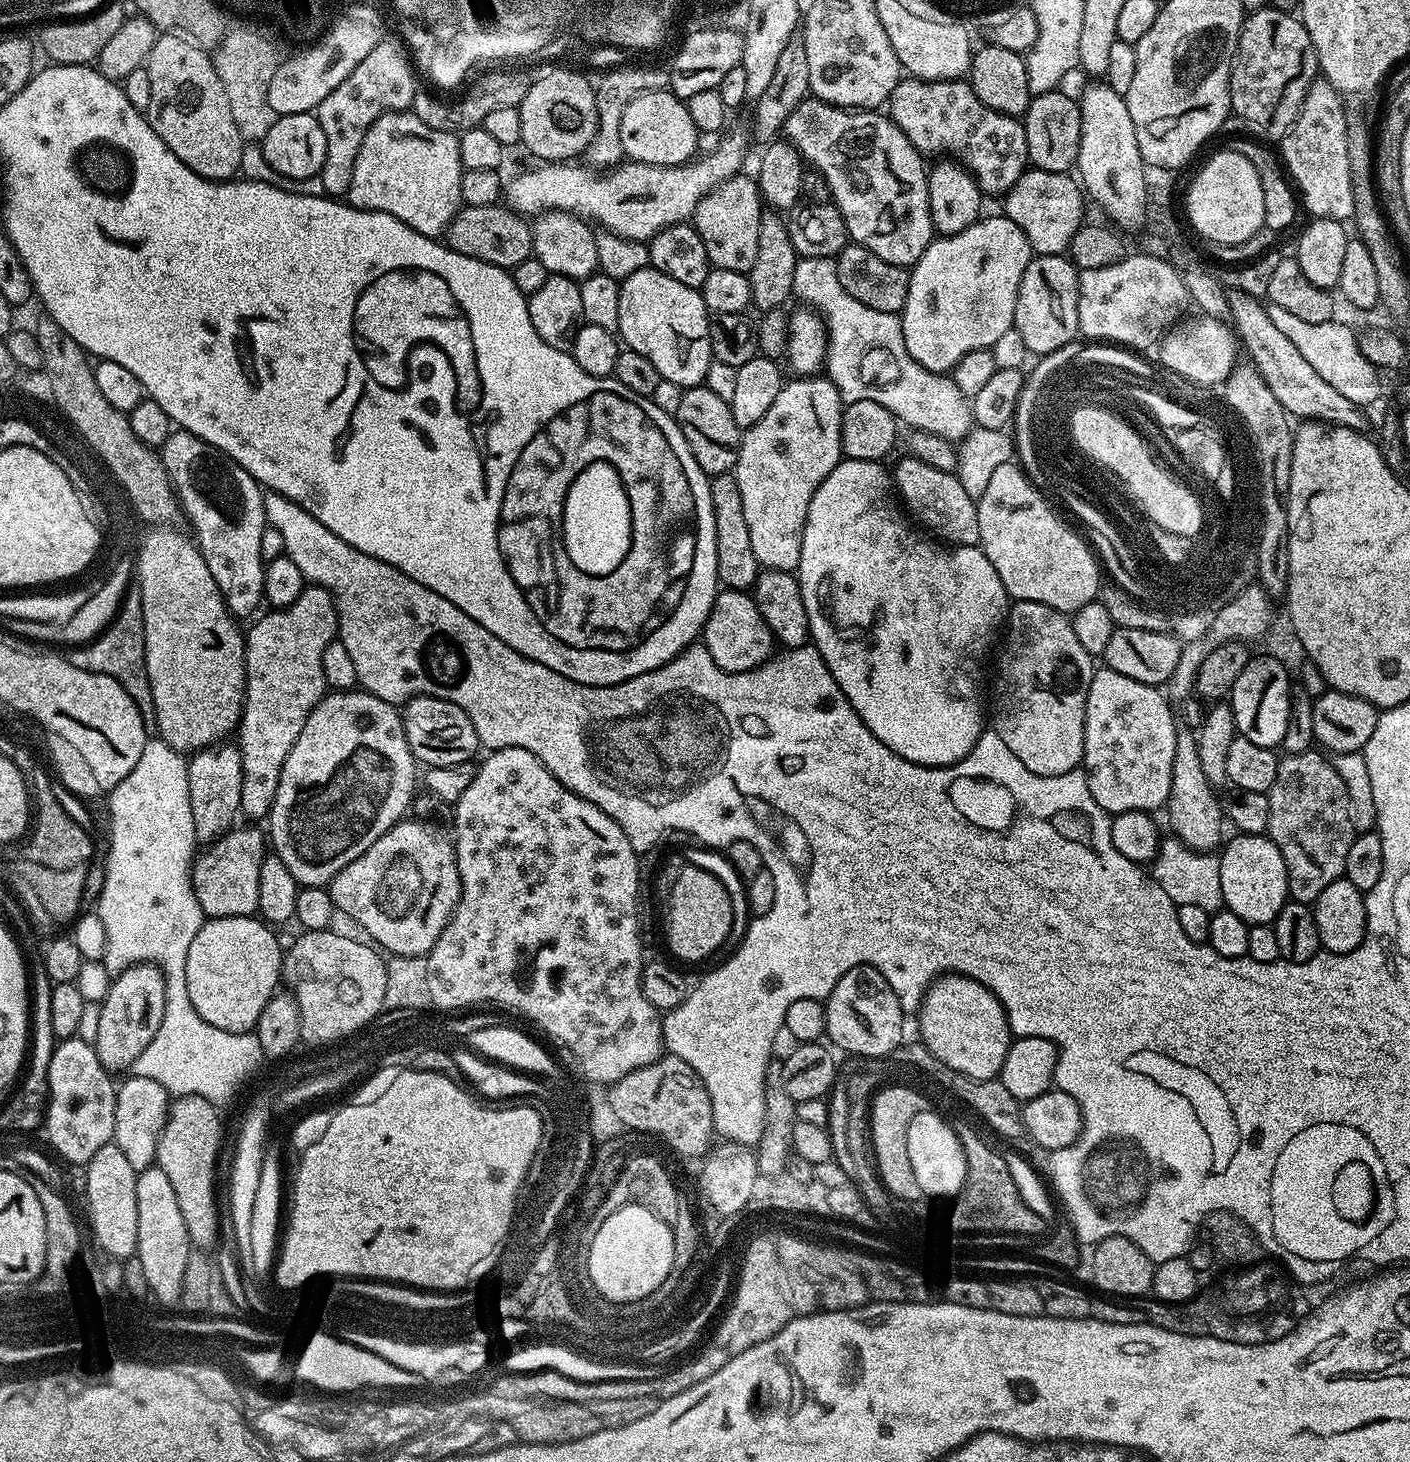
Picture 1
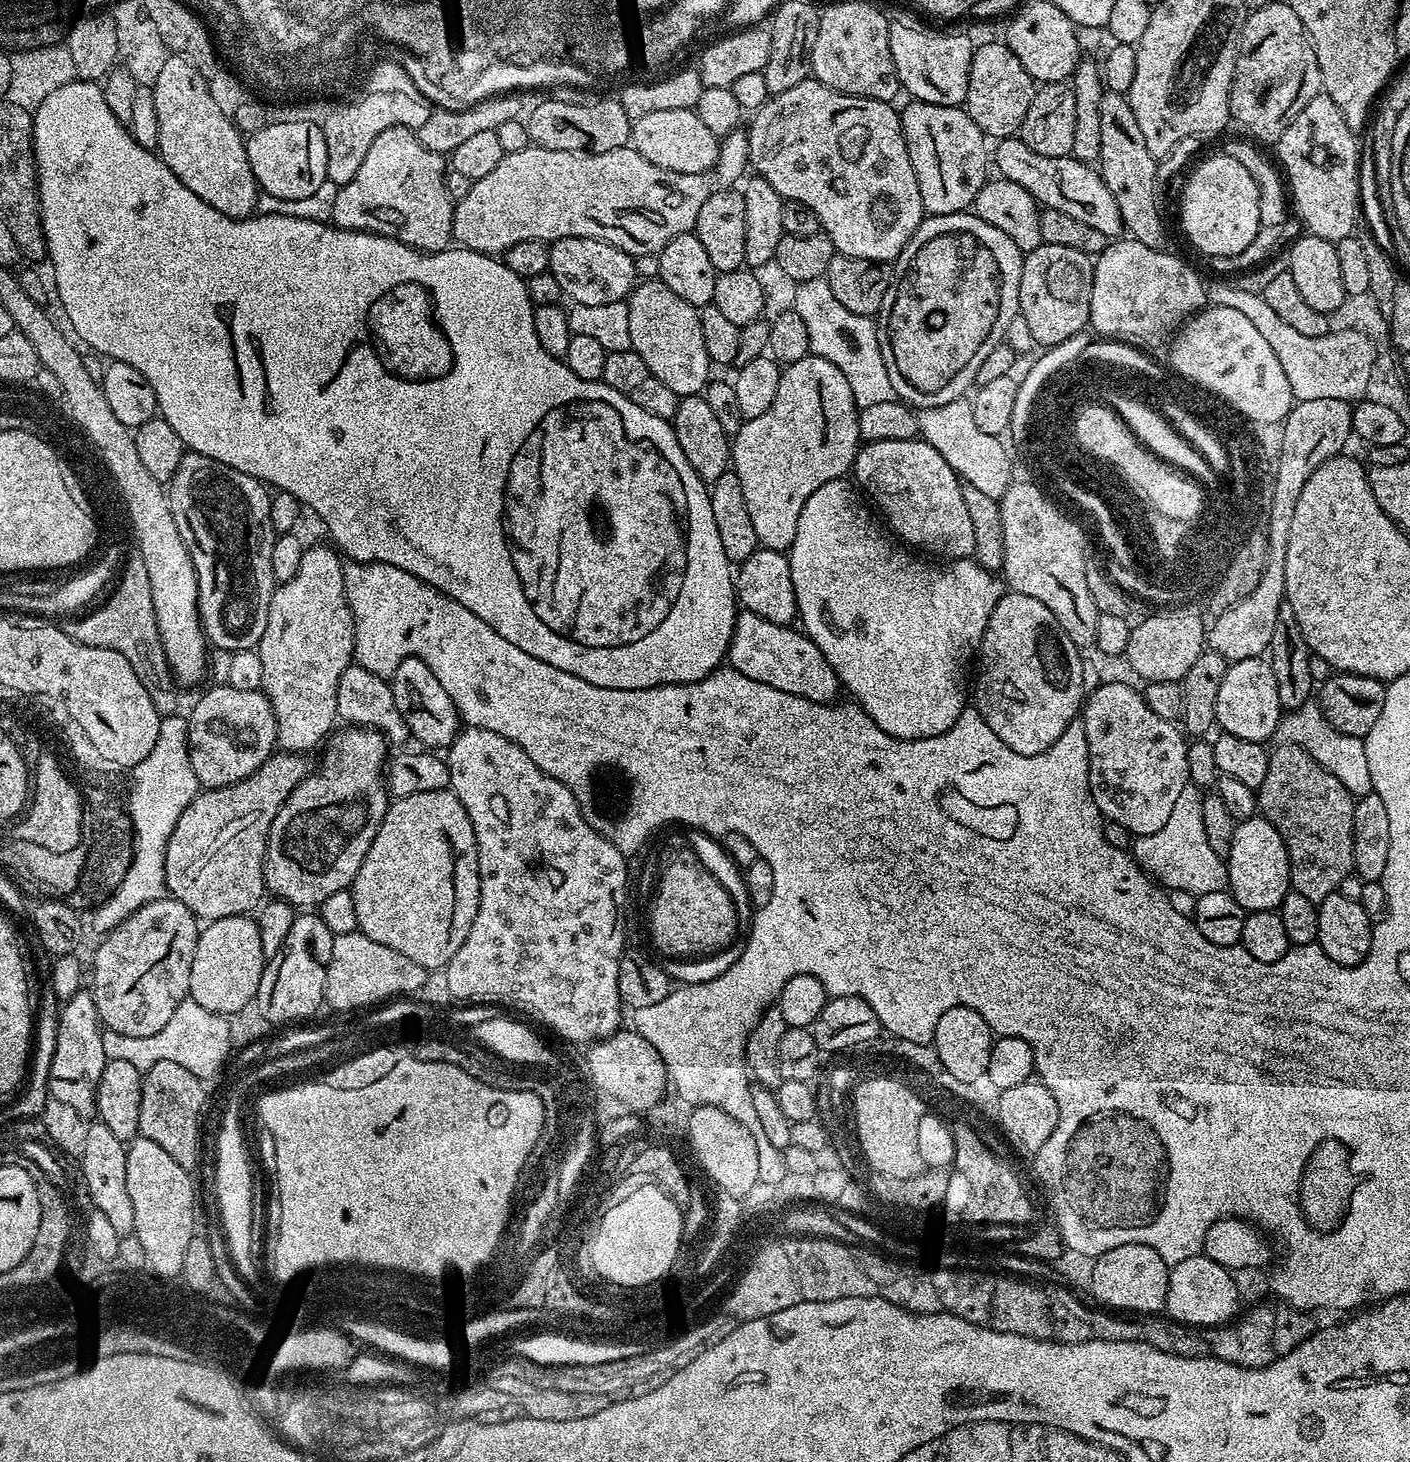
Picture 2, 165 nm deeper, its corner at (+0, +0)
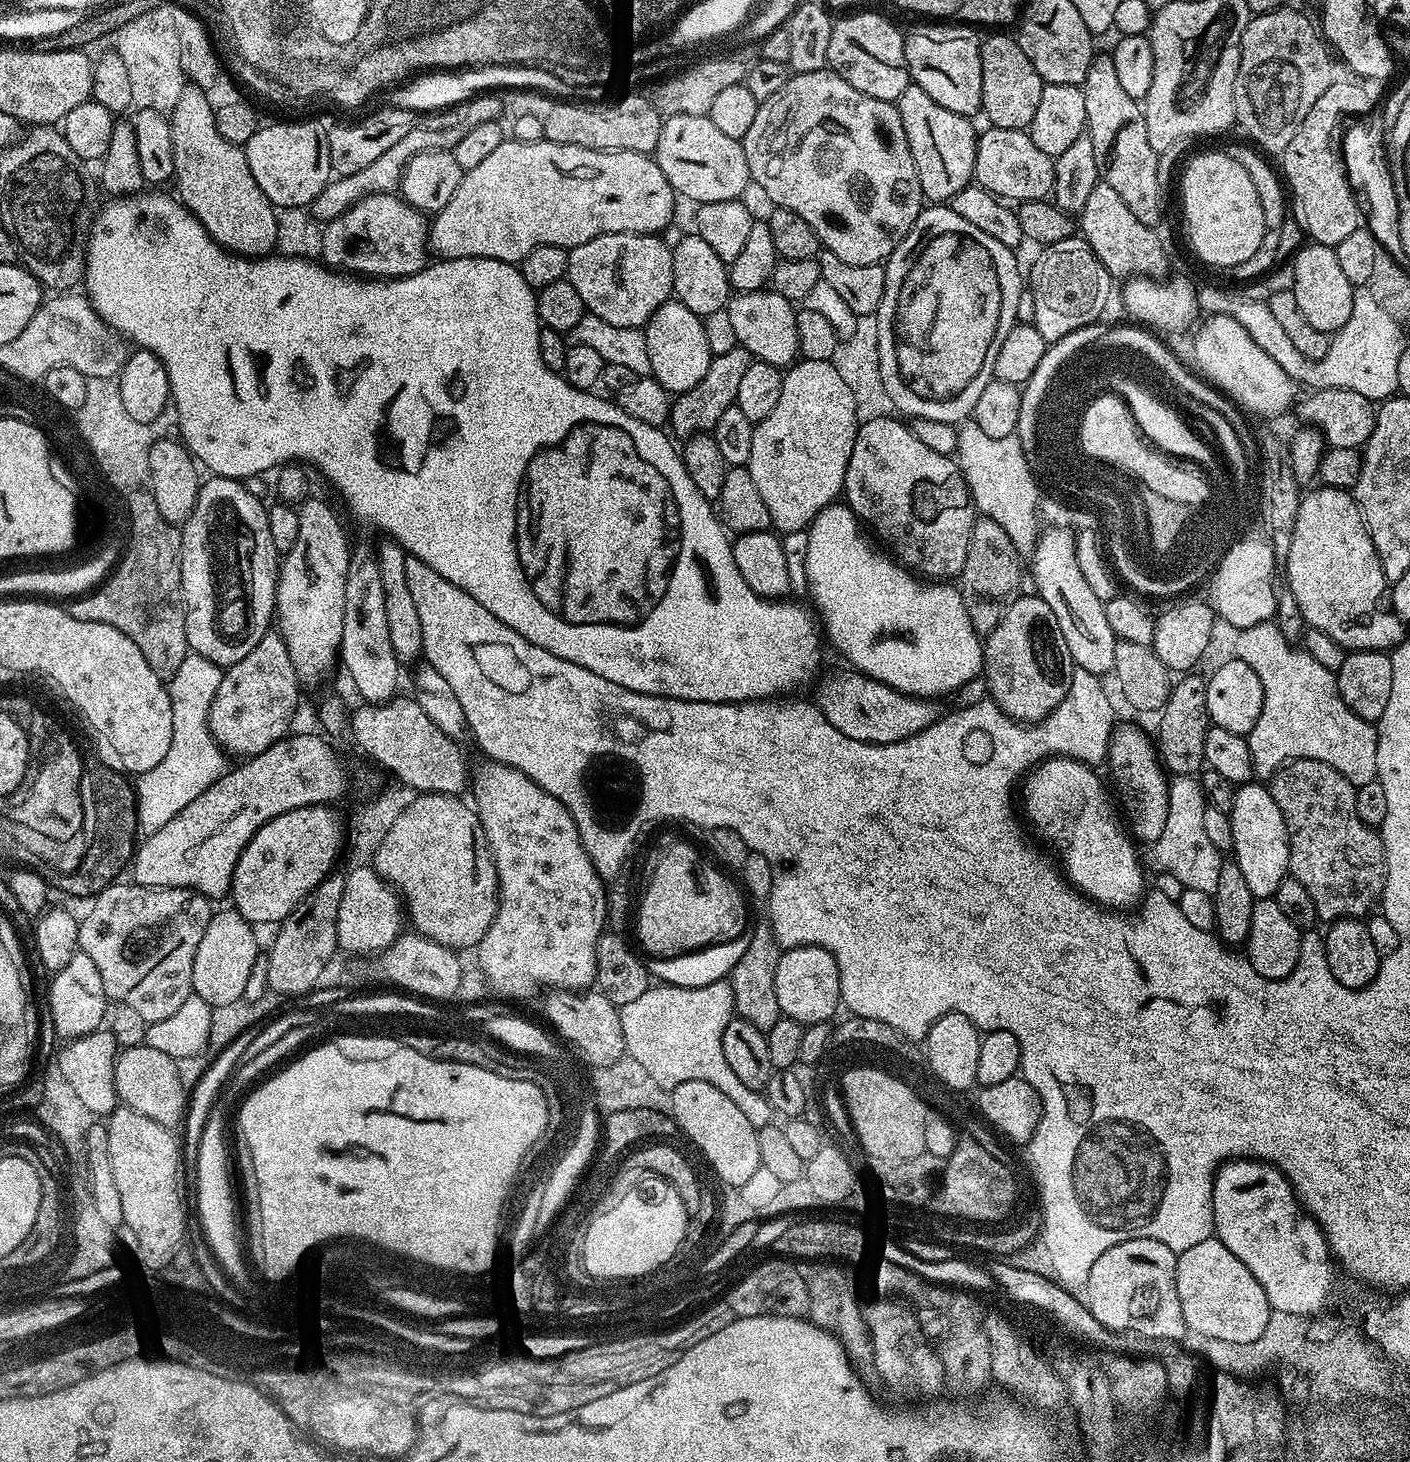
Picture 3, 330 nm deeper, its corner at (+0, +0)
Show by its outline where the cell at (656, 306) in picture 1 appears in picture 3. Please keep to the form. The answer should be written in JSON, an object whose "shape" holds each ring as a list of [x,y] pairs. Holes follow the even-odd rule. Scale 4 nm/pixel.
{"shape":[[[669,298],[648,319],[643,327],[646,338],[646,349],[650,356],[651,376],[670,394],[679,394],[698,386],[702,378],[706,378],[706,370],[710,370],[713,354],[706,343],[706,330],[701,317],[695,316],[680,301]]]}

